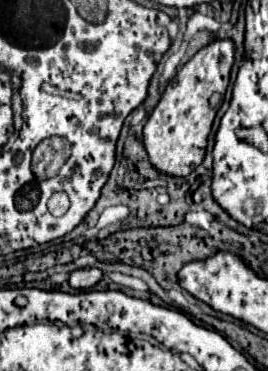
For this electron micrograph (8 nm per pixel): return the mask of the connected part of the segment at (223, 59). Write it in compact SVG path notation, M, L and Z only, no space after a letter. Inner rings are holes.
M214 40L200 48L168 84L158 106L152 110L144 126L144 146L152 166L168 176L188 176L204 160L208 134L216 116L216 108L210 106L214 92L224 94L230 82L230 70L234 64L234 42Z

